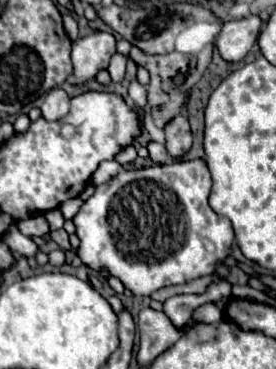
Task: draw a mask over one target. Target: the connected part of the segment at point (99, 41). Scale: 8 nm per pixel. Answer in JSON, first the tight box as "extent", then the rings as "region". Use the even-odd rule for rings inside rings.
{"extent":[73,33,115,85],"region":[[[95,33],[73,41],[73,85],[83,85],[101,69],[107,69],[115,53],[115,37],[111,33]]]}

